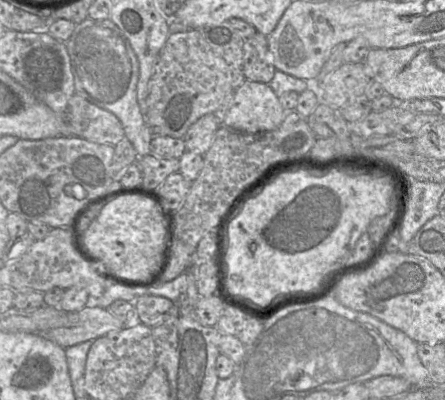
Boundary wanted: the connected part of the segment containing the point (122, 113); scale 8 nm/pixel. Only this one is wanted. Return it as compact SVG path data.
M87 18L75 26L65 45L70 57L75 93L118 118L124 137L132 144L138 158L150 154L152 134L137 101L139 63L120 29L110 19Z

